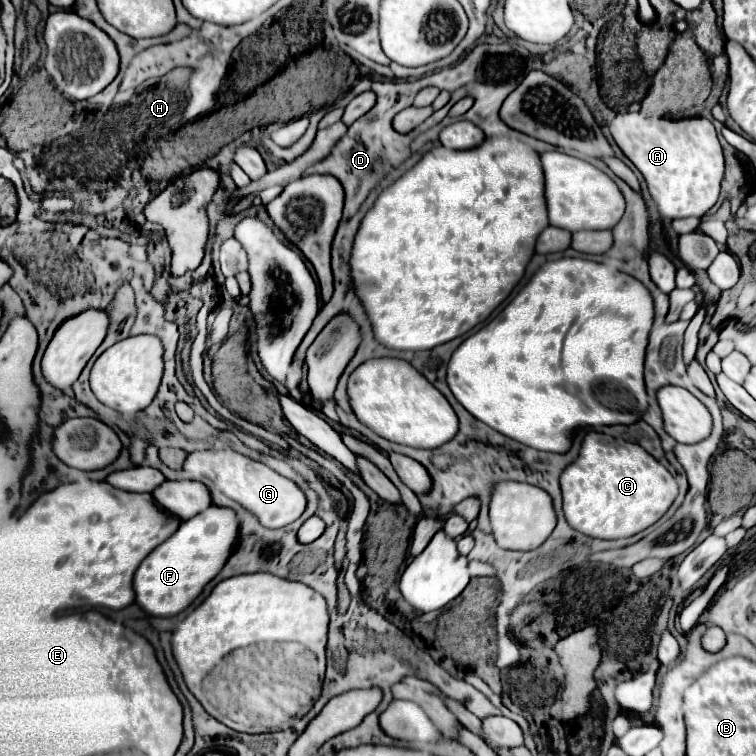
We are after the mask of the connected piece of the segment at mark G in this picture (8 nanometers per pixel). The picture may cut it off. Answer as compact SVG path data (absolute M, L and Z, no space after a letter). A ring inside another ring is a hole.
M210 450L208 454L192 452L192 454L188 454L188 458L184 462L184 472L188 472L188 474L206 472L206 476L208 476L204 480L206 484L216 486L224 496L228 496L230 500L234 500L242 508L246 508L250 514L254 514L264 528L284 528L290 522L294 522L296 518L300 518L300 514L306 508L306 498L294 482L286 480L284 476L276 474L268 466L254 462L234 450Z

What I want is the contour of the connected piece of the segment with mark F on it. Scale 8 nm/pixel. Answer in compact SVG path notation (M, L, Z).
M210 506L194 518L180 524L180 528L156 546L138 566L134 574L136 604L152 616L176 616L188 608L202 588L218 574L218 568L230 556L238 538L236 514L230 508Z

